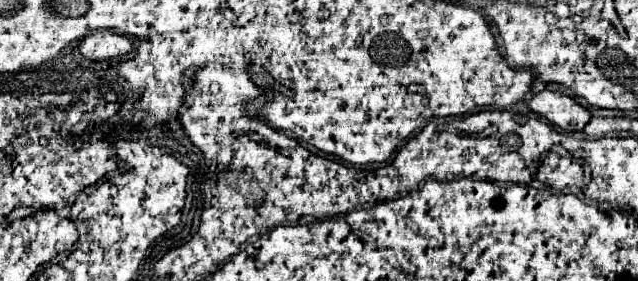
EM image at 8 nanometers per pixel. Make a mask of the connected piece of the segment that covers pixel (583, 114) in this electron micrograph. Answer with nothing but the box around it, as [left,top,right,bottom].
[525,89,591,131]

